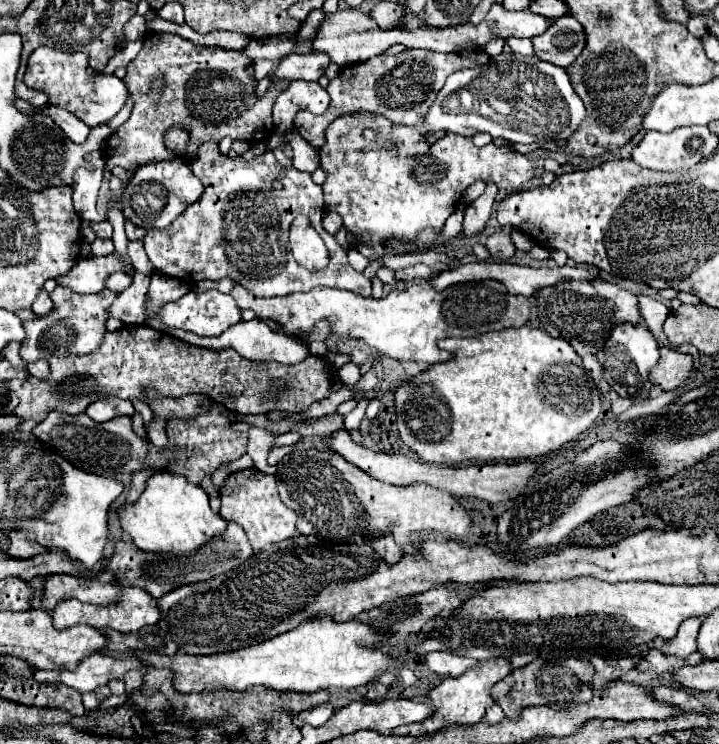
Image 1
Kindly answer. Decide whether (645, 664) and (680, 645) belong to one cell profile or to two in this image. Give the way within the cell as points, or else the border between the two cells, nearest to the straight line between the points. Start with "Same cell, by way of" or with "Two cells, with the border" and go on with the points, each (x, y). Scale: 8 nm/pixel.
Two cells, with the border (648, 651), (652, 649), (658, 649), (658, 651), (668, 654), (669, 656), (688, 657), (688, 655), (695, 653), (697, 650)

